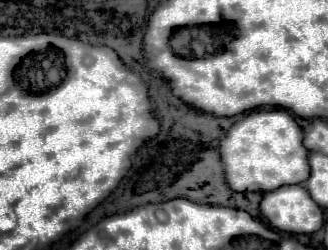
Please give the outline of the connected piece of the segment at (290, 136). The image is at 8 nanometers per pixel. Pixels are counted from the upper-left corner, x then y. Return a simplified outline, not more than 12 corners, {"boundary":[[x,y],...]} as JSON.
{"boundary":[[285,109],[237,121],[221,157],[235,191],[269,193],[311,175]]}

